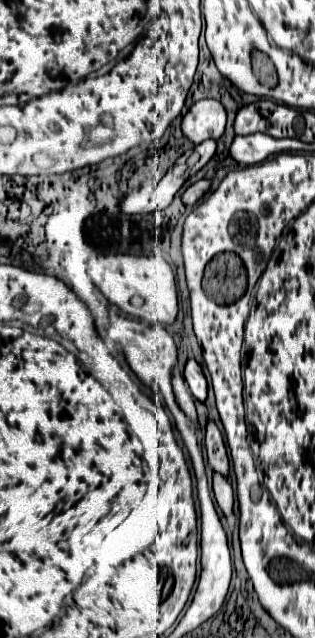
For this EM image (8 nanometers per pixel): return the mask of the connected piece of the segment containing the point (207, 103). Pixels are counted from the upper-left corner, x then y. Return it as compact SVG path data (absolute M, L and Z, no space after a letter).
M216 99L196 101L182 117L182 133L194 145L206 139L220 139L224 127L226 127L226 111L222 103Z

